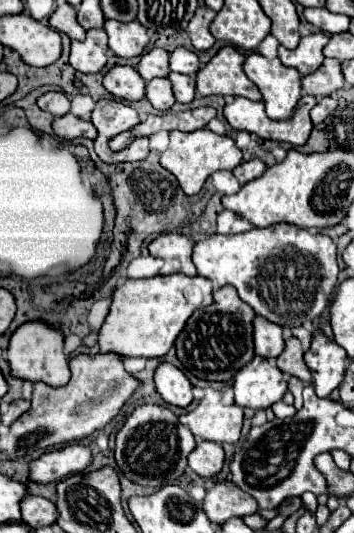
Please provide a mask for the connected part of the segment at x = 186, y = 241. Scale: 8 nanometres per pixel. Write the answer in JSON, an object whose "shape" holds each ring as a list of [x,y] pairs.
{"shape":[[[163,234],[149,244],[149,254],[155,258],[161,258],[165,262],[163,274],[181,272],[185,276],[195,276],[197,270],[191,262],[193,244],[195,244],[195,240],[191,236]]]}

